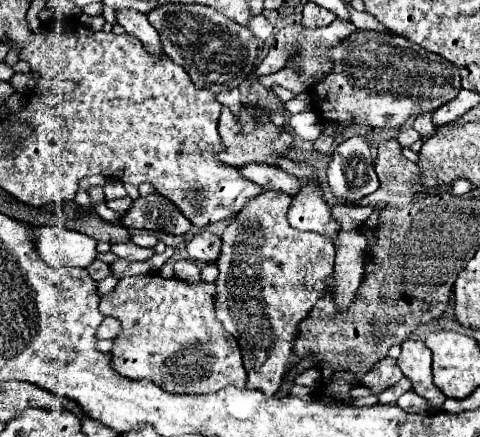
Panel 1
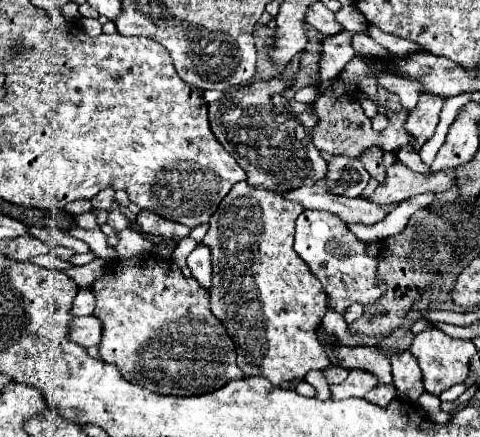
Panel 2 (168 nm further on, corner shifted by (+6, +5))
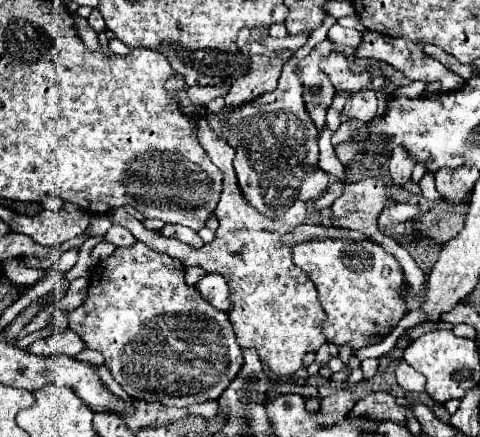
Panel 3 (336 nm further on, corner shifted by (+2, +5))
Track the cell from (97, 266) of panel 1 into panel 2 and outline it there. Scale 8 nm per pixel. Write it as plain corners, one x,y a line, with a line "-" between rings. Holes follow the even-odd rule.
52,254
39,255
29,259
29,261
41,267
46,267
47,269
65,270
73,267
68,261
62,261
60,258

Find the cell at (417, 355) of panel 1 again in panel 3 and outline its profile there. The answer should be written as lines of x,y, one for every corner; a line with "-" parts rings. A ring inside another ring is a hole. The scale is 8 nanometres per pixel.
404,359
400,361
400,365
396,369
396,377
398,377
398,385
404,391
410,391
410,393
422,393
424,391
424,377
414,367
410,367

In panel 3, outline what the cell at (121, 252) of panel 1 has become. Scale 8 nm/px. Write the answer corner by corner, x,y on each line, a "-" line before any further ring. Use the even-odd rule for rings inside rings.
42,211
40,215
26,217
26,215
14,215
14,221
10,223
12,231
24,233
32,237
34,241
42,245
62,245
70,241
72,237
82,235
88,229
90,215
86,211

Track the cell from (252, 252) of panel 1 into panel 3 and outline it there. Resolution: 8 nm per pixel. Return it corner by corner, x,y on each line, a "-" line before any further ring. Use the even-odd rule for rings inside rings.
180,75
176,79
170,79
170,83
166,83
166,89
176,89
178,107
182,109
182,113
198,119
198,135
202,135
200,143
210,155
210,159
224,173
222,197
216,207
216,217
220,221
216,237
210,243
196,249
178,239
166,239
158,231
146,229
138,219
128,215
124,207
110,209
106,217
114,225
126,227
138,241
146,243
148,247
154,247
154,251
164,251
166,255
176,257
184,267
200,265
204,271
222,273
230,287
232,309
228,311
228,317
234,327
240,349
256,349
258,357
262,357
262,363
274,377
292,377
298,369
304,367
304,355
310,351
318,351
326,343
326,335
322,335
326,313
322,311
322,305
316,299
314,283
310,283
310,277
298,265
294,265
292,245
282,245
282,237
290,235
290,229
304,223
306,203
294,203
278,219
266,219
266,215
254,211
254,207
250,207
246,197
242,197
242,191
238,187
238,179
232,167
234,149
214,135
214,131
208,127
208,121
204,119
206,111
194,107
192,101
186,97
188,87
184,79

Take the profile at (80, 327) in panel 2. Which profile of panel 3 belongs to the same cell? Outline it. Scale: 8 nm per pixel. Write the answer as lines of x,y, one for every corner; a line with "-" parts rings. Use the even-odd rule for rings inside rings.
64,329
62,333
34,341
28,349
36,355
72,355
74,357
86,349
86,343
82,343
82,339
74,331

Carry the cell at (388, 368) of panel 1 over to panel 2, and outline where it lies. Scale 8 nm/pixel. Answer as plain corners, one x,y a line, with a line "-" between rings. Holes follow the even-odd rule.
350,371
344,383
330,385
330,399
340,401
340,399
348,399
348,397
364,397
376,385
378,385
378,379
372,373

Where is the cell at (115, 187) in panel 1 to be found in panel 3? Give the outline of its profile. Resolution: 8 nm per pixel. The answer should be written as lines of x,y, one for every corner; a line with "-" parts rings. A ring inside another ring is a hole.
92,215
88,229
90,229
90,235
104,235
110,227
112,223
104,215

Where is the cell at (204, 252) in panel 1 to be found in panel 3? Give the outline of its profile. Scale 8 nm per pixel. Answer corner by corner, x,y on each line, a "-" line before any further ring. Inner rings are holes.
218,273
202,275
200,281
196,283
196,289
216,309
220,309
224,313
230,309
230,291
228,291
226,279
222,279
222,275
218,275

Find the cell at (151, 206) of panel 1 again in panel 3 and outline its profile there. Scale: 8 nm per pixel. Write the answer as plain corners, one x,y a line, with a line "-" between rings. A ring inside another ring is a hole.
164,225
160,229
160,233
164,237
174,237
174,239
178,239
182,243
192,245
192,247
202,247
204,245
202,239
200,239
200,235
196,231
192,231
192,229
188,229
188,227
184,227
184,225

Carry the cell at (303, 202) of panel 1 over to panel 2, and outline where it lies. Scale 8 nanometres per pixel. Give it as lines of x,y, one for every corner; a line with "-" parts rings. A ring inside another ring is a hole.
312,209
302,211
296,223
294,251
316,275
326,295
328,309
334,309
336,313
346,313
346,309
354,303
364,307
374,305
386,291
386,283
378,273
378,259
366,253
366,243
356,239
338,215

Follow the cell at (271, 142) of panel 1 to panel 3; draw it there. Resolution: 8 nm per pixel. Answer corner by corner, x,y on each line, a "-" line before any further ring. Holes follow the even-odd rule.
330,15
322,27
312,31
307,42
284,65
274,93
270,91
270,95
262,95
262,99
254,99
254,103
246,103
246,107
238,107
238,111
230,111
228,107
226,111
208,111
206,115
218,139
236,151
234,169
246,201
250,201
258,211
262,211
262,215
270,219
282,215
298,199
318,199
330,185
330,175
320,167
314,169
314,163
318,161
318,127
306,111
302,99
302,81
296,75
296,65
320,41
326,39
326,33
334,23
336,19

